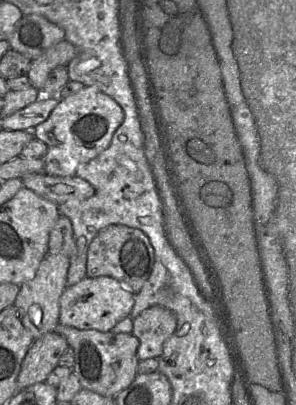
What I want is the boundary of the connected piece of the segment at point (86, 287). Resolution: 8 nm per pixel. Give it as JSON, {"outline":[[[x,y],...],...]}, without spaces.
{"outline":[[[108,276],[86,277],[62,293],[59,300],[60,324],[79,330],[111,332],[117,323],[130,316],[134,302],[135,294],[118,280]]]}

